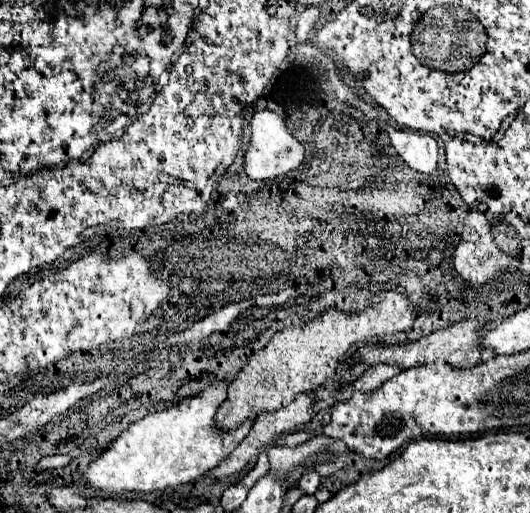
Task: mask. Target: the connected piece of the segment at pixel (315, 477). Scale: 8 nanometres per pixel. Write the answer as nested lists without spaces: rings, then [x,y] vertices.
[[[304,473],[304,477],[298,481],[298,485],[306,495],[314,495],[320,485],[320,475],[318,473]]]

